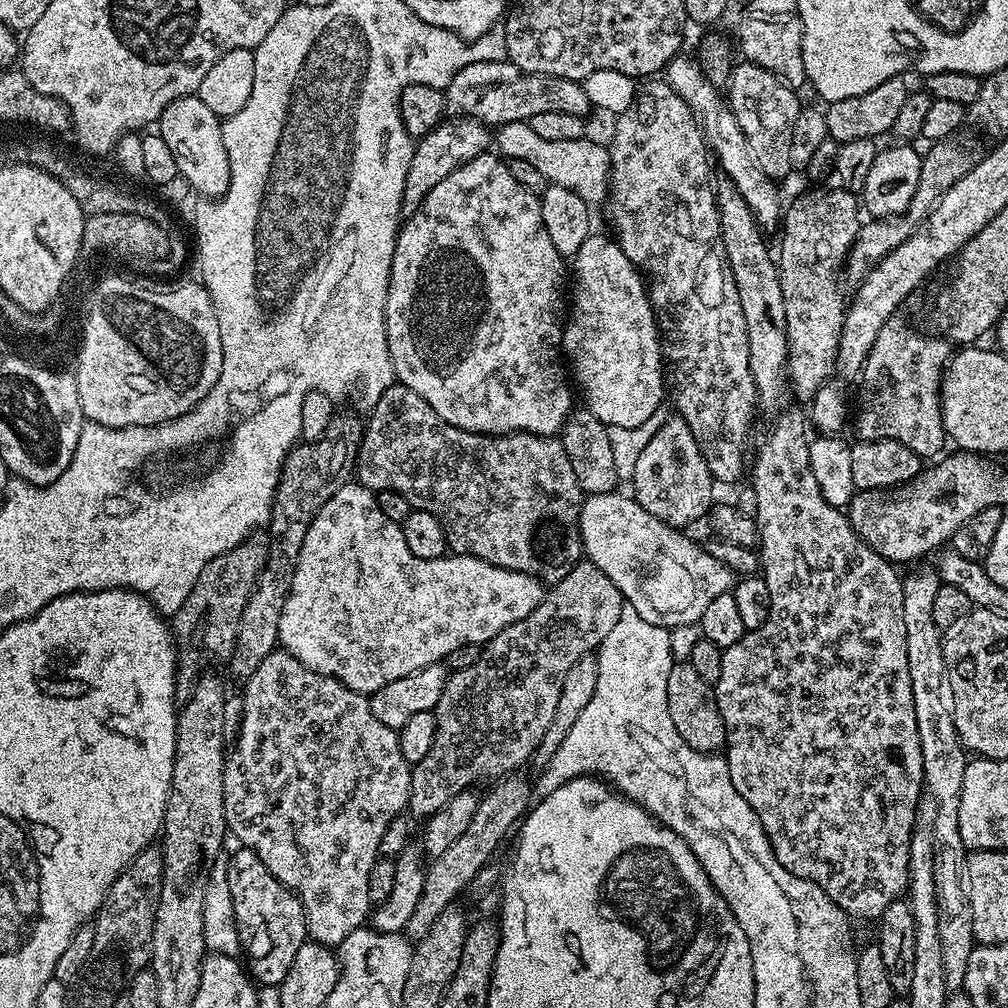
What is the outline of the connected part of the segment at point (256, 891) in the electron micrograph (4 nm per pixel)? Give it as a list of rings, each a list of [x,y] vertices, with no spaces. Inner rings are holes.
[[[243,846],[237,849],[228,860],[228,877],[240,946],[243,955],[249,956],[246,968],[253,981],[278,986],[286,978],[290,966],[294,966],[298,950],[309,939],[304,908],[299,896],[265,866],[256,852]]]

